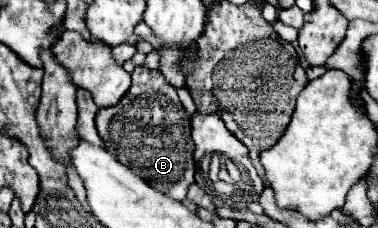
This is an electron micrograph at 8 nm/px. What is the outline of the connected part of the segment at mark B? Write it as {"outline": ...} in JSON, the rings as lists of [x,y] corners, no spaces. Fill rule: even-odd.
{"outline":[[[144,65],[136,67],[130,93],[126,93],[118,105],[100,109],[96,113],[96,127],[106,151],[150,183],[150,187],[176,201],[186,197],[186,189],[194,183],[194,141],[190,135],[190,117],[186,119],[176,89],[164,81],[162,73],[150,71]]]}

